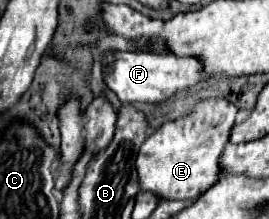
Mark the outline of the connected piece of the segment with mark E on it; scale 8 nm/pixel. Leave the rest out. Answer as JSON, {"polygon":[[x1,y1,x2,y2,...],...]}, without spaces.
{"polygon":[[206,99,196,105,192,115,164,123,142,145,136,169,140,175,140,187,158,193,165,200,184,200,198,197,208,191,220,177,220,155,230,139,238,107,226,99]]}

